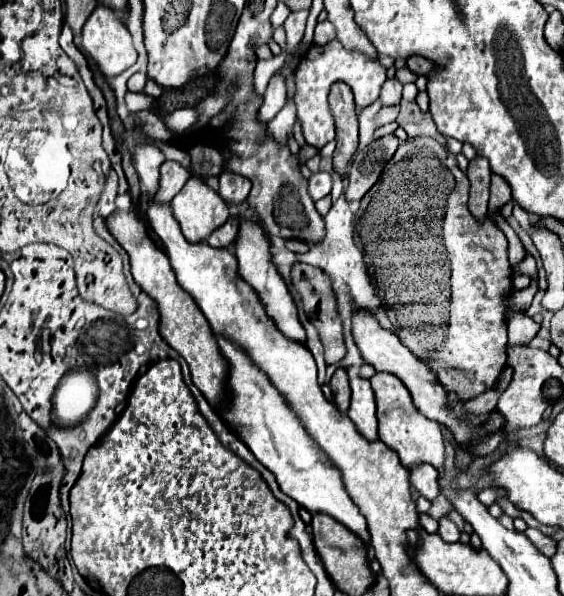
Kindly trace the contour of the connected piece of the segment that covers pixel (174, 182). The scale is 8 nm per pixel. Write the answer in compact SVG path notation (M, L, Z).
M165 162L161 166L161 188L157 192L159 202L169 202L173 196L183 188L183 184L189 180L191 172L181 162Z

